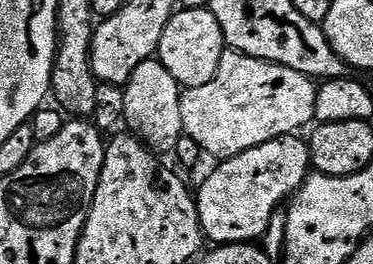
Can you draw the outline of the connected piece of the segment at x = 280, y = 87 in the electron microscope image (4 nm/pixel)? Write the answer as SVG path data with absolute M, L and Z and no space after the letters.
M228 49L220 57L216 77L208 85L181 92L184 135L196 141L207 156L215 155L218 161L231 159L256 145L301 132L301 127L309 128L315 122L315 80L294 67L270 62L269 58Z

